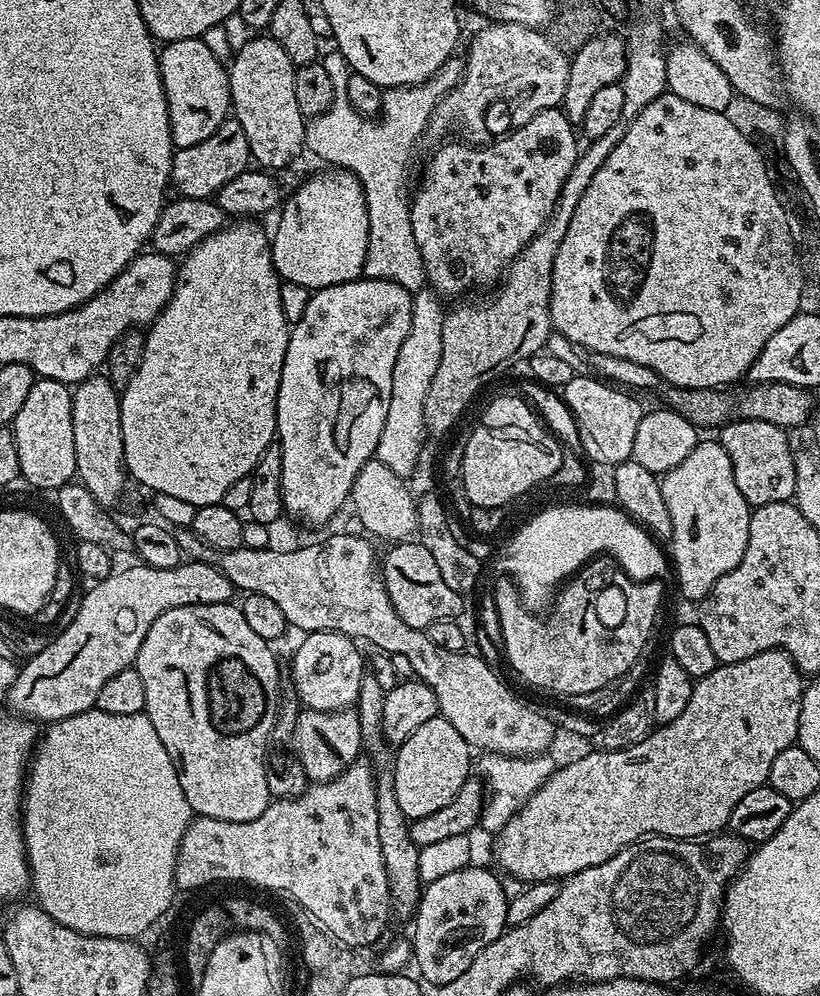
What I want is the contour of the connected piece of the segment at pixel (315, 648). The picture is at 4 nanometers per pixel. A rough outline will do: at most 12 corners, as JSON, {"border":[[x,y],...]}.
{"border":[[310,632],[292,656],[304,708],[352,708],[366,675],[357,641]]}

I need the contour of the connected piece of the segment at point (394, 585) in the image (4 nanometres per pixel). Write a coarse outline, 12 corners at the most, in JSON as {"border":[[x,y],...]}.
{"border":[[396,542],[382,556],[384,585],[411,628],[451,620],[461,593],[430,550]]}

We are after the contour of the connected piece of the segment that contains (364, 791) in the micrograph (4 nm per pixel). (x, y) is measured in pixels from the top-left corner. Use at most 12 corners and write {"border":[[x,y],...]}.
{"border":[[368,762],[196,816],[176,888],[285,892],[346,948],[393,915]]}

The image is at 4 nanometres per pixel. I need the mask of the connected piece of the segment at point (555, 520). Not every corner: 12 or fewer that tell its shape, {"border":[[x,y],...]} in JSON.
{"border":[[616,506],[548,508],[517,530],[504,568],[543,613],[599,552],[630,580],[669,557]]}

